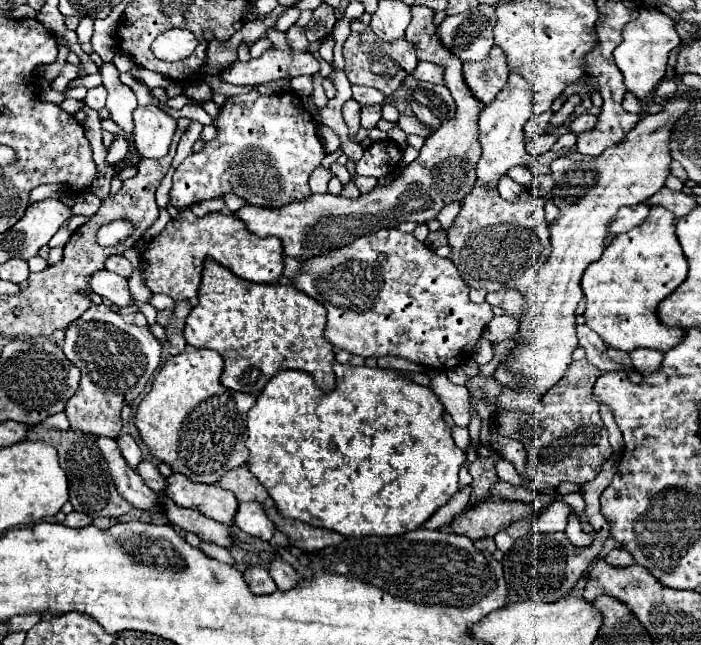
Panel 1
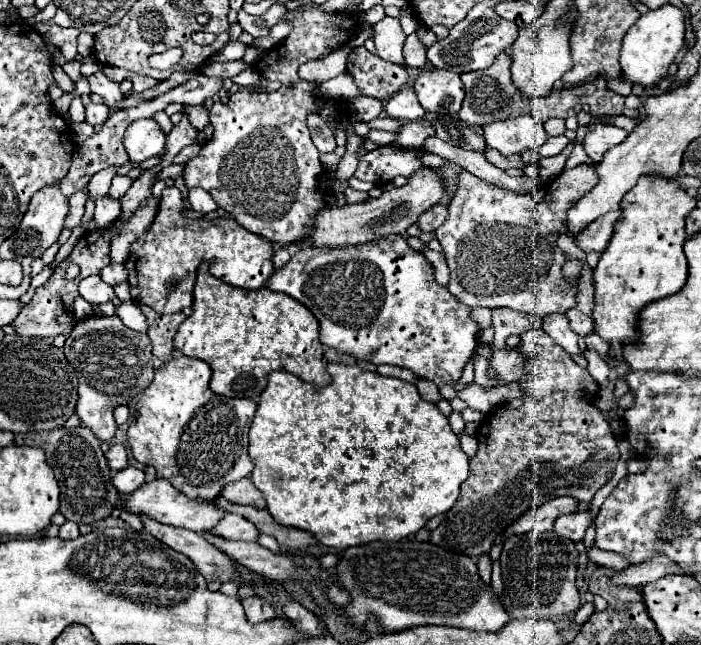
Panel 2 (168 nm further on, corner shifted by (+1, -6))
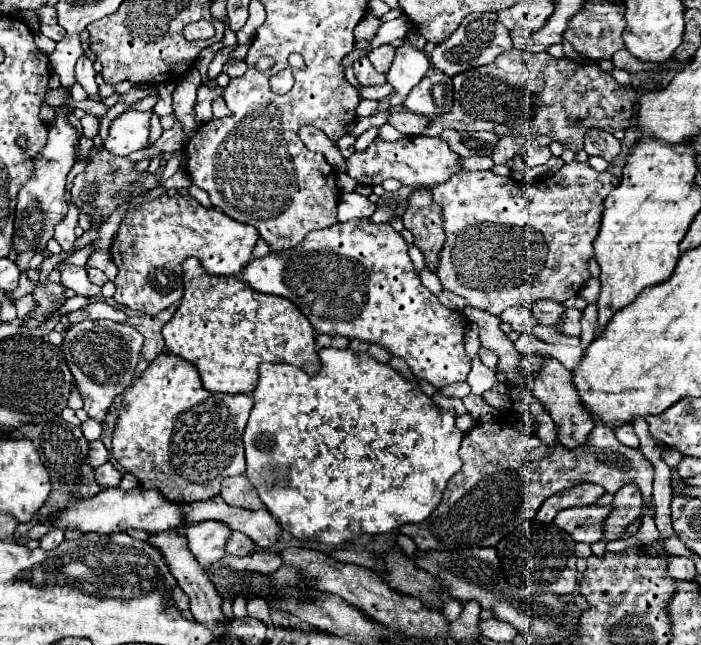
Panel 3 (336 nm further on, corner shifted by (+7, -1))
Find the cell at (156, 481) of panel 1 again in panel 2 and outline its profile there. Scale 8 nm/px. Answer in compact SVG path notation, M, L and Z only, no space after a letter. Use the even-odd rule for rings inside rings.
M127 467L127 469L113 475L113 485L117 487L119 493L137 491L143 483L145 483L145 471L135 469L135 467Z

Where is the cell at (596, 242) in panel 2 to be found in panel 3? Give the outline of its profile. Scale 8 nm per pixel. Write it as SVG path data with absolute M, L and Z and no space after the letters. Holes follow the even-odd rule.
M583 162L565 164L553 176L537 182L517 182L497 176L491 170L461 170L453 174L449 182L431 188L435 202L443 208L447 234L437 268L443 288L495 316L511 306L531 306L543 298L563 304L567 298L577 296L590 277L587 264L593 258L593 240L601 226L604 200L618 184L615 174L597 172Z

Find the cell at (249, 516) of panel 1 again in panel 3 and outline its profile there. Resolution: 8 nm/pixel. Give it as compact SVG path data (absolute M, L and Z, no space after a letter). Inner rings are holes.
M199 522L193 526L187 526L187 540L189 550L197 558L197 562L207 568L209 564L223 558L223 546L229 538L231 530L221 522Z

